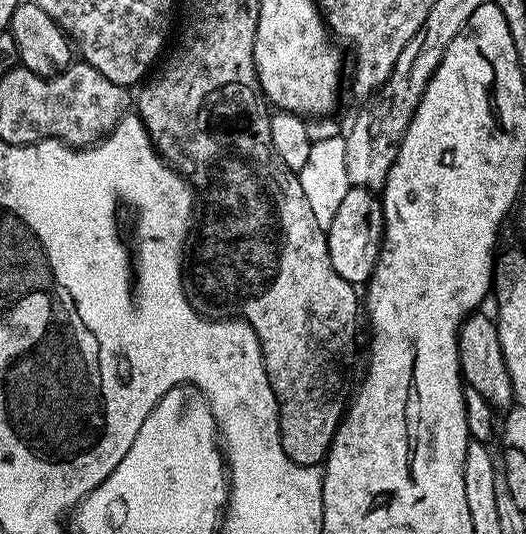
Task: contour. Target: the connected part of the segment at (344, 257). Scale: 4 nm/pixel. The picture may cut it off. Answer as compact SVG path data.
M350 186L338 213L328 226L327 235L331 264L339 276L354 286L364 285L373 277L381 253L381 242L385 238L385 206L382 197L374 189Z

